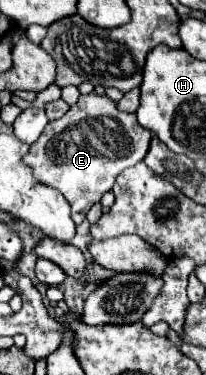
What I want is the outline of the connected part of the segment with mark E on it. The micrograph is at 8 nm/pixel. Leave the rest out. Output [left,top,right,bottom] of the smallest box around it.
[24,93,152,225]

